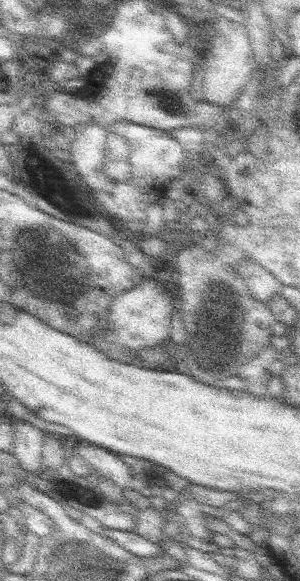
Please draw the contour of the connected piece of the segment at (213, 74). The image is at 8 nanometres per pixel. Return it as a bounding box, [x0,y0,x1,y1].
[202,17,256,107]

